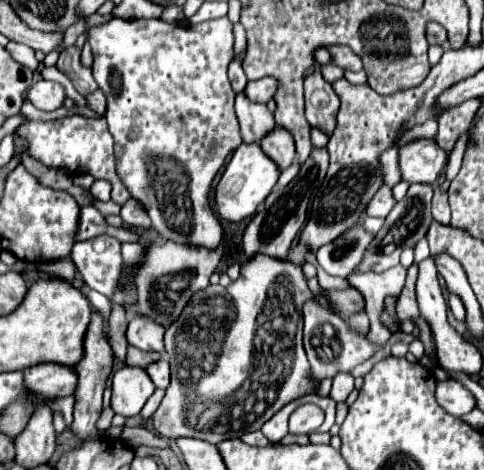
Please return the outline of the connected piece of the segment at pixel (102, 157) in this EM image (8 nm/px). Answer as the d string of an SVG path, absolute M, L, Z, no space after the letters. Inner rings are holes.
M68 115L54 121L28 121L18 127L18 133L28 139L28 151L46 167L64 169L68 173L90 173L94 179L106 179L112 183L112 201L120 207L130 199L128 189L118 181L114 169L114 141L110 137L104 117Z

